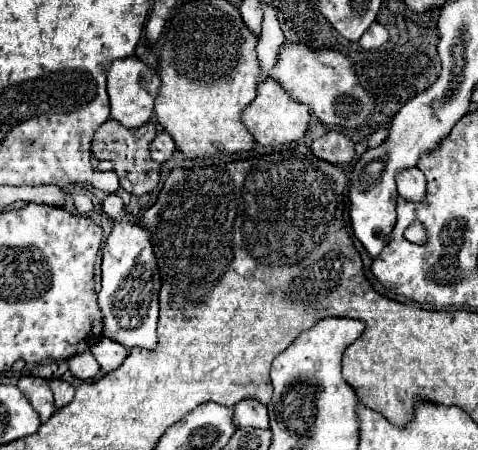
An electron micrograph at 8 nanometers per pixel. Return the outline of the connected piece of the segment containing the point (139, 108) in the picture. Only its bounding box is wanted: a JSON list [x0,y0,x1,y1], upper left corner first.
[108,56,160,128]

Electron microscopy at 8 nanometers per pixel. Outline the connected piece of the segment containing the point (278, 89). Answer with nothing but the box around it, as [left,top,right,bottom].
[242,80,310,144]

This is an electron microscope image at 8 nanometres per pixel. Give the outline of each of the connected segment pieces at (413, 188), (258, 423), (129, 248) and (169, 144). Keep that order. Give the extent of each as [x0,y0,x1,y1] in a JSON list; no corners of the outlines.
[[396,168,426,202],[232,398,268,428],[98,194,160,348],[150,128,176,164]]

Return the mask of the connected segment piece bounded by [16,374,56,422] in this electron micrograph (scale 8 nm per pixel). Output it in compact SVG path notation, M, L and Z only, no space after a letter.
M22 374L18 378L16 386L26 396L26 400L32 404L32 408L38 412L40 422L46 422L54 414L54 410L56 410L54 396L52 396L52 390L50 390L50 384L46 378Z

